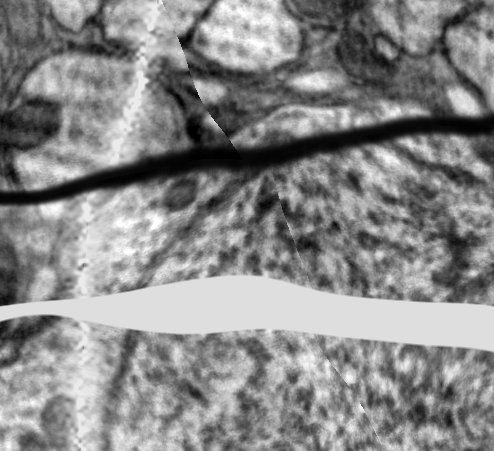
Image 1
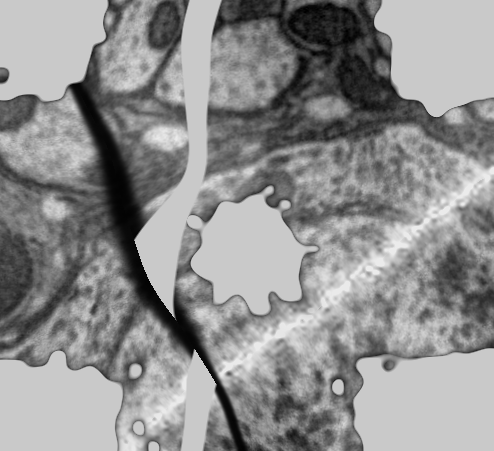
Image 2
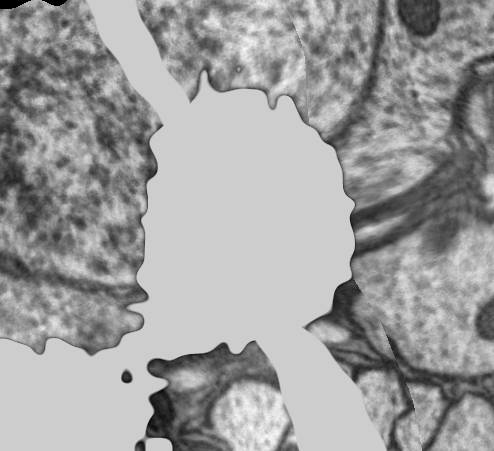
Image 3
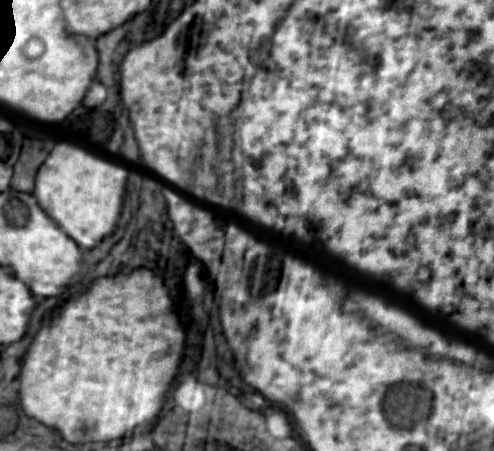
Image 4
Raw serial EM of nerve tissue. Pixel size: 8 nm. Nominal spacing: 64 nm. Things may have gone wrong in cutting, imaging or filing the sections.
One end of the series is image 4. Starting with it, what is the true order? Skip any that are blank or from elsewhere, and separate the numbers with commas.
4, 1, 3, 2

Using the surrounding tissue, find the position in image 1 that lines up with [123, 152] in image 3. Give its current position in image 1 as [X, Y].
[341, 263]

